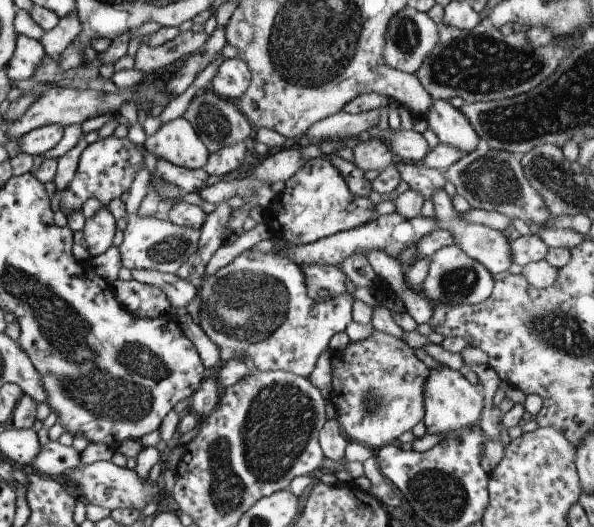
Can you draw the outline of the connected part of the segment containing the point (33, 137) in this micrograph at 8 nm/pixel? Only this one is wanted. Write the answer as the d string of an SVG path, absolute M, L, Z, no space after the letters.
M46 124L19 136L18 151L26 155L44 155L60 142L64 127L60 124Z

